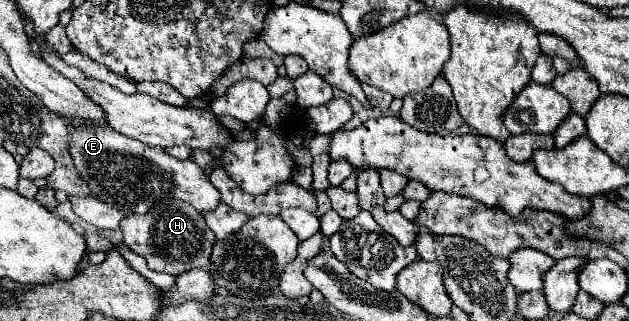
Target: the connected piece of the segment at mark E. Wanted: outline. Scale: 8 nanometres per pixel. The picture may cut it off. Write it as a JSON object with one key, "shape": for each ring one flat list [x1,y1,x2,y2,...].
{"shape":[[100,123,80,127,68,125,68,129,68,151,72,151,72,161,80,175,84,175,92,195,106,205,120,209,124,215,146,213,152,203,164,197,186,201,198,211,212,211,220,203,220,193,212,187,204,169,200,169,192,159,174,159,160,147,120,135,112,127]]}

